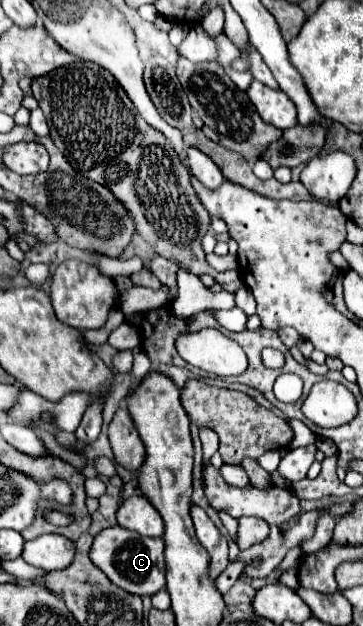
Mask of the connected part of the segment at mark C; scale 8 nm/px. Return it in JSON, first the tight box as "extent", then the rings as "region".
{"extent":[90,525,166,595],"region":[[[120,525],[108,527],[94,537],[94,545],[90,549],[92,563],[104,571],[110,581],[134,595],[154,595],[166,587],[166,565],[164,565],[164,541],[154,537],[142,537],[134,531],[128,531]]]}

